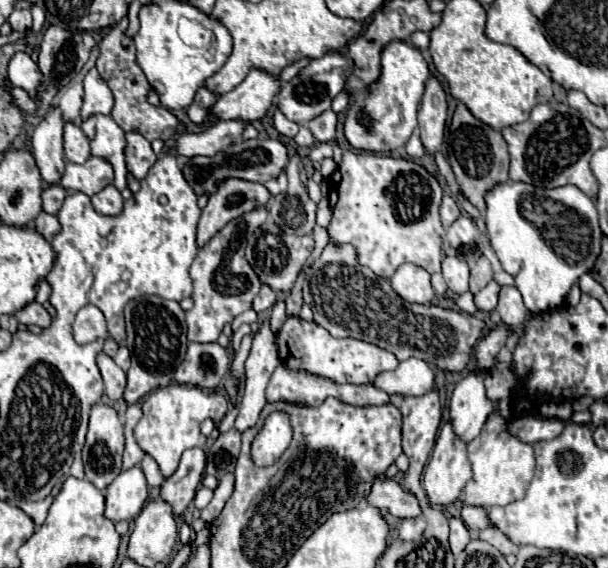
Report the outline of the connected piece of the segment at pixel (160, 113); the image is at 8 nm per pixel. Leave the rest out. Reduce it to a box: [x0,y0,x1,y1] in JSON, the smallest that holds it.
[97,16,177,142]

